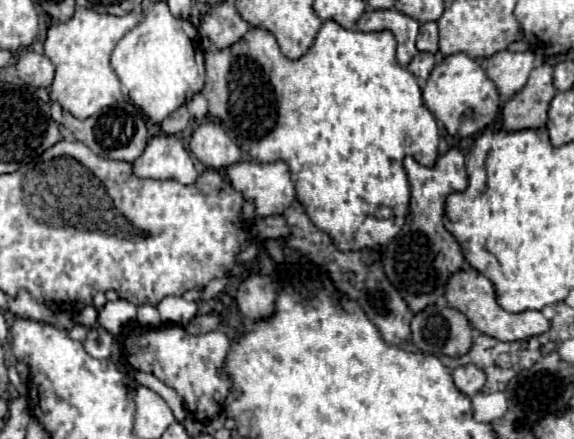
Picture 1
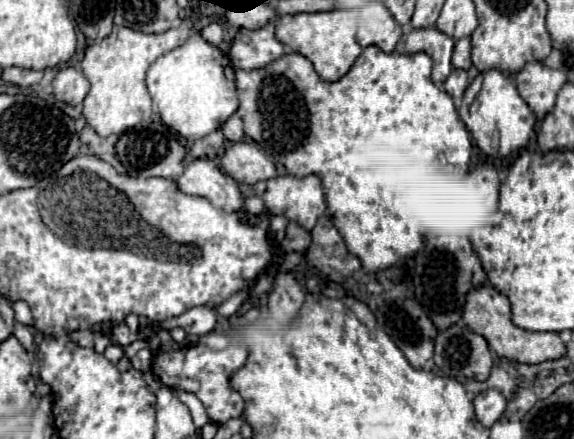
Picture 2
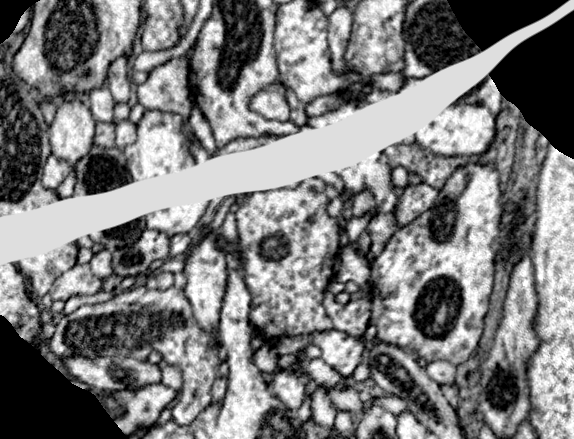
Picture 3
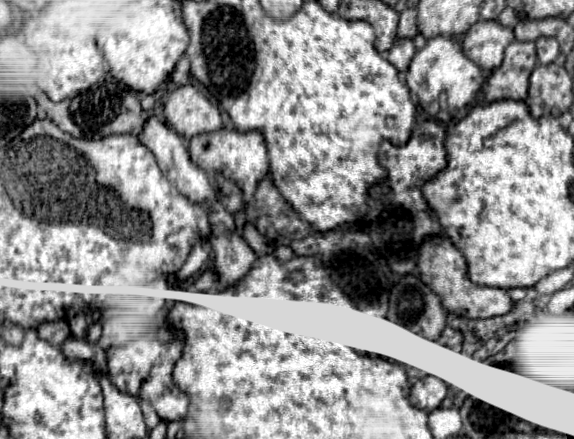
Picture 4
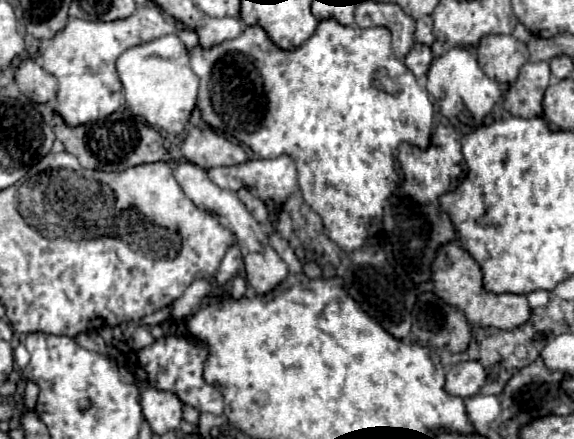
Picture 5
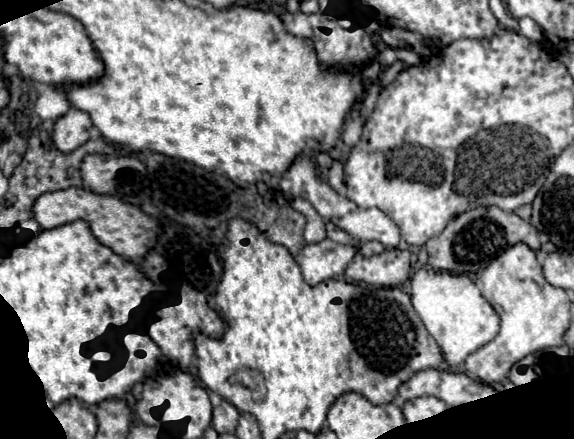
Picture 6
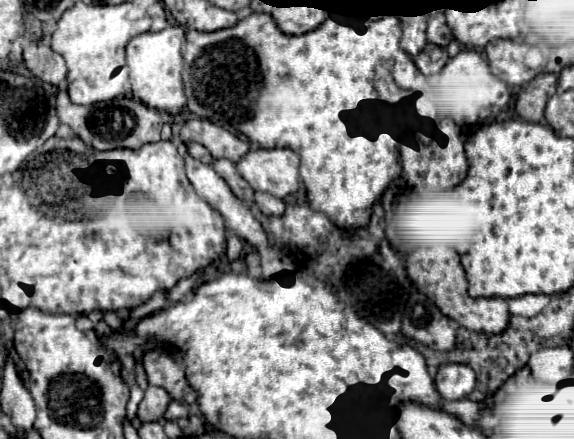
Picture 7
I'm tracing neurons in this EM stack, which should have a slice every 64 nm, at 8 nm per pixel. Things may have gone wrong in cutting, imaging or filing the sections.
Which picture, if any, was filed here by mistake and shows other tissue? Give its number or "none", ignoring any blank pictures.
3

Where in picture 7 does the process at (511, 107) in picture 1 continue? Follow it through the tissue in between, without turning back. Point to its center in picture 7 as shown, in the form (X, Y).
(530, 104)

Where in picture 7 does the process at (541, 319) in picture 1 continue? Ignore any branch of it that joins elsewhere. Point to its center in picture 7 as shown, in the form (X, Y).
(436, 269)

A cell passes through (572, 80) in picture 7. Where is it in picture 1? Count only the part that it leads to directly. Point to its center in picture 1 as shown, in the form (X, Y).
(564, 74)

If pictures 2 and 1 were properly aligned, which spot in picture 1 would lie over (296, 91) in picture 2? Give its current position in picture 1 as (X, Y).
(260, 63)

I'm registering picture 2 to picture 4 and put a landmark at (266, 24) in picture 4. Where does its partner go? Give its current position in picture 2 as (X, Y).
(319, 82)

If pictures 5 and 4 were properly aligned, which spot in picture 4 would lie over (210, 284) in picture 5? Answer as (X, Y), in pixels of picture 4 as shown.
(181, 269)

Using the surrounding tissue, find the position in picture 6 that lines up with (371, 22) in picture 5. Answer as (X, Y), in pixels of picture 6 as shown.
(279, 437)

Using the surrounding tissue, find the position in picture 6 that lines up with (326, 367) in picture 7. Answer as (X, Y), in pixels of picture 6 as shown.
(193, 99)

